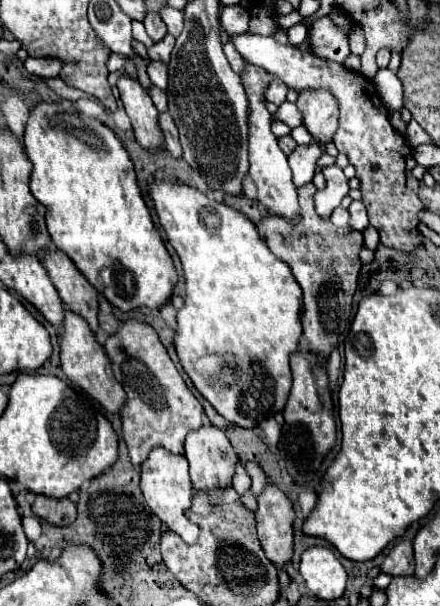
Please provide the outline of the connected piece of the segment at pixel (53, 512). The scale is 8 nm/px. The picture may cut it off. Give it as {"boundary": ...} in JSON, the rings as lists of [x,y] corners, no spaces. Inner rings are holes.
{"boundary":[[[38,494],[32,504],[32,512],[56,526],[68,526],[72,524],[72,520],[76,520],[76,504],[70,498],[52,500],[48,496]]]}

